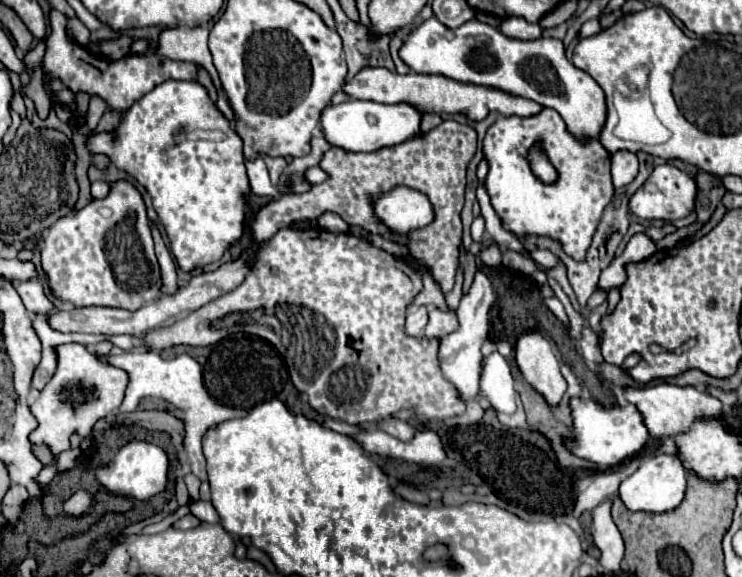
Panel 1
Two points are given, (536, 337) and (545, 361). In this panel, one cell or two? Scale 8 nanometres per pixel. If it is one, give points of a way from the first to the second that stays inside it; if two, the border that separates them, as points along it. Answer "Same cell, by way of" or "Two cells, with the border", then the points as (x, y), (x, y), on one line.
Same cell, by way of (536, 350)

